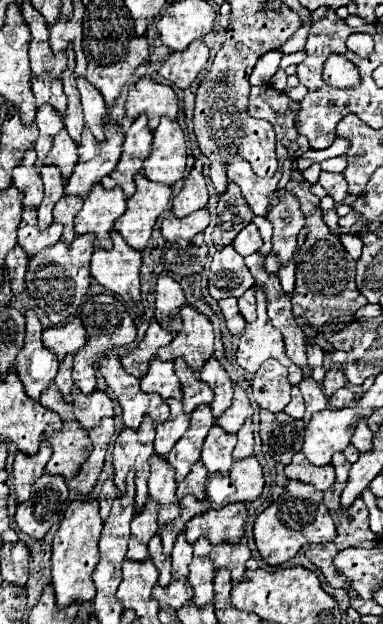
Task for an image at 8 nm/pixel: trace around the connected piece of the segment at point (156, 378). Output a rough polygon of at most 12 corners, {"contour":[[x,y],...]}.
{"contour":[[153,360],[141,380],[143,392],[181,400],[173,362]]}

